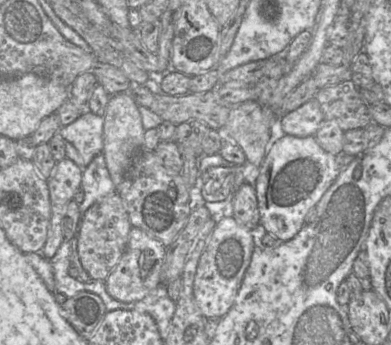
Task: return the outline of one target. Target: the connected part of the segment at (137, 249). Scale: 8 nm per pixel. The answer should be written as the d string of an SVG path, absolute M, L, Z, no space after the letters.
M131 227L128 242L117 265L106 278L107 292L116 300L130 303L145 298L161 284L161 270L166 254L166 247L145 231Z

